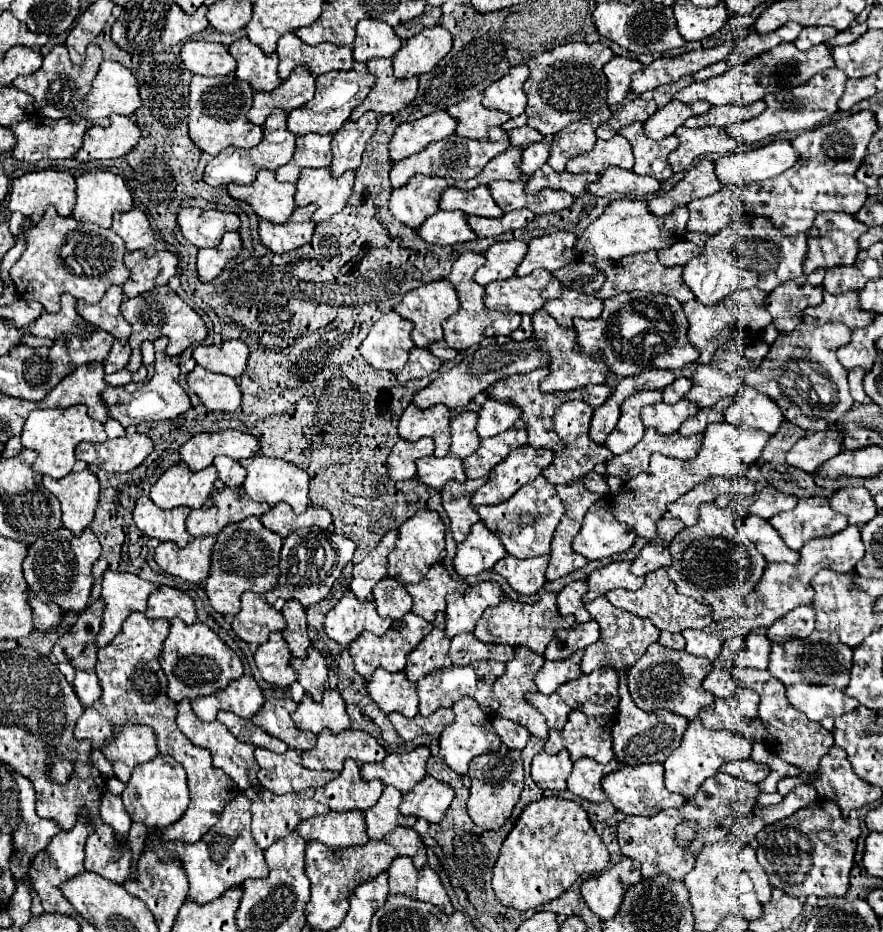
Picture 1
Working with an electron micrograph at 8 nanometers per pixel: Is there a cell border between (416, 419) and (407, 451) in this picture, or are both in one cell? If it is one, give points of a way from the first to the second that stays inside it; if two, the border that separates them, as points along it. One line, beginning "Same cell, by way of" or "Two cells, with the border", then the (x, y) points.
Two cells, with the border (401, 437), (411, 441), (418, 441), (420, 438), (423, 437), (433, 438), (435, 442), (435, 450), (433, 455)

